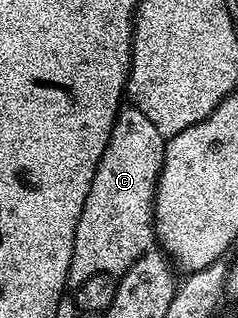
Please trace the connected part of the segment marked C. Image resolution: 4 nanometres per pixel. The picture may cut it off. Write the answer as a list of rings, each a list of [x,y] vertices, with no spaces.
[[[131,107],[116,115],[106,151],[94,171],[78,227],[74,231],[74,255],[70,255],[68,285],[86,283],[93,275],[125,273],[136,260],[153,248],[152,203],[156,199],[156,180],[164,162],[165,138],[142,115]]]

